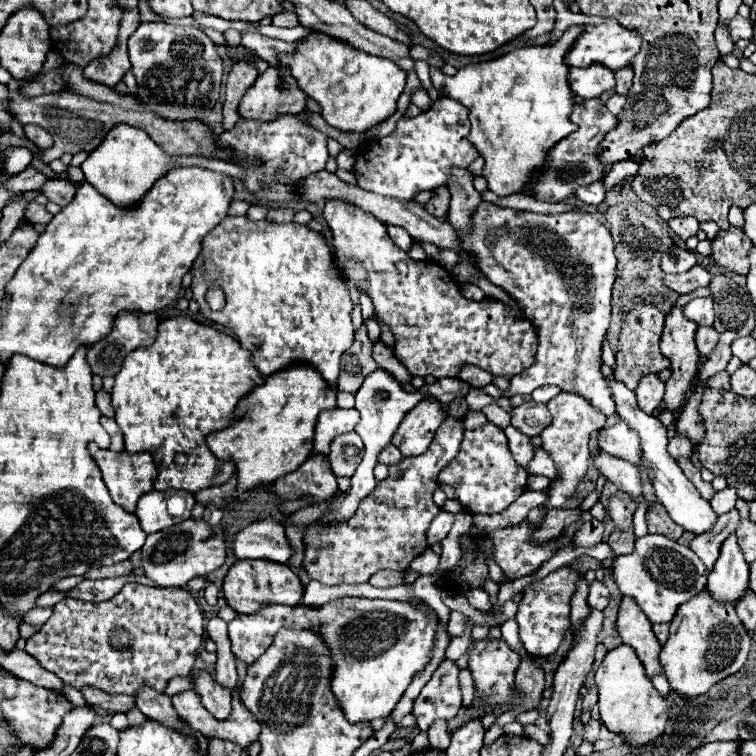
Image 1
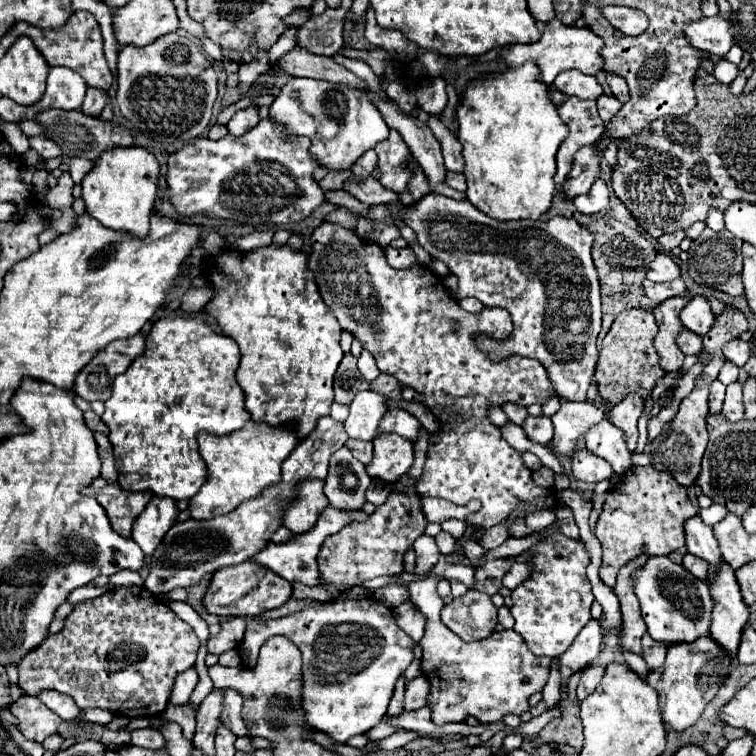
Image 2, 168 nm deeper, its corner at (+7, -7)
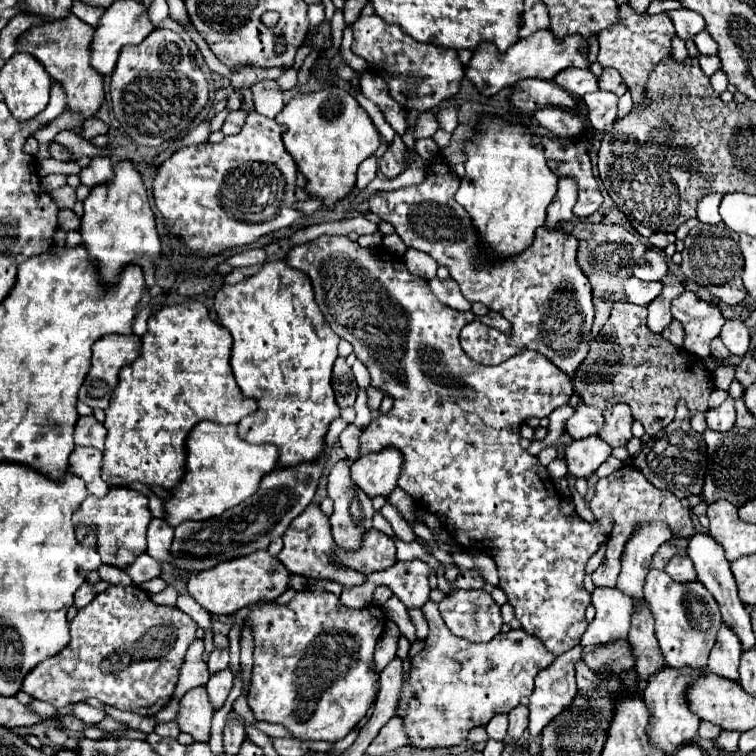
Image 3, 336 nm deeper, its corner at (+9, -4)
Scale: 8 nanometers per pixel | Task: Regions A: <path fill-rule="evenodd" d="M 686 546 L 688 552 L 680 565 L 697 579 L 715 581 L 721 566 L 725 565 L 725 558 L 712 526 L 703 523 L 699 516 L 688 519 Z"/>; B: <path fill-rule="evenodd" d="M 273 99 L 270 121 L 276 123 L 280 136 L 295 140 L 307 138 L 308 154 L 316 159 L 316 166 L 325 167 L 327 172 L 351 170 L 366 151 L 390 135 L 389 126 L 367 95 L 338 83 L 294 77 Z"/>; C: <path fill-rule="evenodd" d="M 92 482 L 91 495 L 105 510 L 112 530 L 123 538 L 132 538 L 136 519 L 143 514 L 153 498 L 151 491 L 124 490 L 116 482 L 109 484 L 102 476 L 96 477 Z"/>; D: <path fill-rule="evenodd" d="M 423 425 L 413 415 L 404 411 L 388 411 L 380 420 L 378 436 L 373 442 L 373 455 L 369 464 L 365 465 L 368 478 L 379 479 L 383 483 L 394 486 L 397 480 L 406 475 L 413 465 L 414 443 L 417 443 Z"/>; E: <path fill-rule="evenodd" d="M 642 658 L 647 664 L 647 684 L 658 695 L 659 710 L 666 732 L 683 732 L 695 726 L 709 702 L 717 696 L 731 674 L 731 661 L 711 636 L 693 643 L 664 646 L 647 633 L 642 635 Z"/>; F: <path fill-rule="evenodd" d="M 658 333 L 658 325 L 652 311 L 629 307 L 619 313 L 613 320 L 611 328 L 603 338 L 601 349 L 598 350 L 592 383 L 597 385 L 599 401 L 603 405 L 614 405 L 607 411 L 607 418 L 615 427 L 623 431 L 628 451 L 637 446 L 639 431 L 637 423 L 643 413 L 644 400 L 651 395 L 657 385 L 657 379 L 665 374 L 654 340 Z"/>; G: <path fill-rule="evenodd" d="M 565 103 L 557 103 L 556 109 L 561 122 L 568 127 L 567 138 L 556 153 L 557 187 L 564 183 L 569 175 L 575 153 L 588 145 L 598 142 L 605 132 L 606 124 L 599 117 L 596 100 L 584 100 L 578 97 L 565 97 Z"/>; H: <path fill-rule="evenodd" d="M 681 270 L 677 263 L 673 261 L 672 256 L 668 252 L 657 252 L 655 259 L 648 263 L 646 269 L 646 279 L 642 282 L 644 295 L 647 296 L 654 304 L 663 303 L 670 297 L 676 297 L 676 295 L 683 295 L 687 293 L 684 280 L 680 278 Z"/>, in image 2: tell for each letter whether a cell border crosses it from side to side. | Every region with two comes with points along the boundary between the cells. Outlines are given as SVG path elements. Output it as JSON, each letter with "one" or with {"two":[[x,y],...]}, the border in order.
{"A":{"two":[[688,553],[698,556],[707,566],[706,579]]},"B":"one","C":"one","D":{"two":[[378,434],[386,432],[396,433],[413,443]]},"E":{"two":[[668,647],[664,661],[657,668],[648,672]]},"F":{"two":[[643,400],[636,393],[630,393],[614,405]]},"G":"one","H":{"two":[[646,278],[653,282],[664,282],[679,278]]}}

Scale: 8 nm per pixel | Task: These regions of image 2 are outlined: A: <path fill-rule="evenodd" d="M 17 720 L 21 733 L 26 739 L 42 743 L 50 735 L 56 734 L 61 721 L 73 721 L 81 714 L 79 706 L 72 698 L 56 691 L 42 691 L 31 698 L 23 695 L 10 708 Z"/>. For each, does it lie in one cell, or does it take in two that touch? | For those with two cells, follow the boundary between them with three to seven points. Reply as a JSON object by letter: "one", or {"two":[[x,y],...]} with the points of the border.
{"A":{"two":[[37,697],[51,709],[64,719]]}}

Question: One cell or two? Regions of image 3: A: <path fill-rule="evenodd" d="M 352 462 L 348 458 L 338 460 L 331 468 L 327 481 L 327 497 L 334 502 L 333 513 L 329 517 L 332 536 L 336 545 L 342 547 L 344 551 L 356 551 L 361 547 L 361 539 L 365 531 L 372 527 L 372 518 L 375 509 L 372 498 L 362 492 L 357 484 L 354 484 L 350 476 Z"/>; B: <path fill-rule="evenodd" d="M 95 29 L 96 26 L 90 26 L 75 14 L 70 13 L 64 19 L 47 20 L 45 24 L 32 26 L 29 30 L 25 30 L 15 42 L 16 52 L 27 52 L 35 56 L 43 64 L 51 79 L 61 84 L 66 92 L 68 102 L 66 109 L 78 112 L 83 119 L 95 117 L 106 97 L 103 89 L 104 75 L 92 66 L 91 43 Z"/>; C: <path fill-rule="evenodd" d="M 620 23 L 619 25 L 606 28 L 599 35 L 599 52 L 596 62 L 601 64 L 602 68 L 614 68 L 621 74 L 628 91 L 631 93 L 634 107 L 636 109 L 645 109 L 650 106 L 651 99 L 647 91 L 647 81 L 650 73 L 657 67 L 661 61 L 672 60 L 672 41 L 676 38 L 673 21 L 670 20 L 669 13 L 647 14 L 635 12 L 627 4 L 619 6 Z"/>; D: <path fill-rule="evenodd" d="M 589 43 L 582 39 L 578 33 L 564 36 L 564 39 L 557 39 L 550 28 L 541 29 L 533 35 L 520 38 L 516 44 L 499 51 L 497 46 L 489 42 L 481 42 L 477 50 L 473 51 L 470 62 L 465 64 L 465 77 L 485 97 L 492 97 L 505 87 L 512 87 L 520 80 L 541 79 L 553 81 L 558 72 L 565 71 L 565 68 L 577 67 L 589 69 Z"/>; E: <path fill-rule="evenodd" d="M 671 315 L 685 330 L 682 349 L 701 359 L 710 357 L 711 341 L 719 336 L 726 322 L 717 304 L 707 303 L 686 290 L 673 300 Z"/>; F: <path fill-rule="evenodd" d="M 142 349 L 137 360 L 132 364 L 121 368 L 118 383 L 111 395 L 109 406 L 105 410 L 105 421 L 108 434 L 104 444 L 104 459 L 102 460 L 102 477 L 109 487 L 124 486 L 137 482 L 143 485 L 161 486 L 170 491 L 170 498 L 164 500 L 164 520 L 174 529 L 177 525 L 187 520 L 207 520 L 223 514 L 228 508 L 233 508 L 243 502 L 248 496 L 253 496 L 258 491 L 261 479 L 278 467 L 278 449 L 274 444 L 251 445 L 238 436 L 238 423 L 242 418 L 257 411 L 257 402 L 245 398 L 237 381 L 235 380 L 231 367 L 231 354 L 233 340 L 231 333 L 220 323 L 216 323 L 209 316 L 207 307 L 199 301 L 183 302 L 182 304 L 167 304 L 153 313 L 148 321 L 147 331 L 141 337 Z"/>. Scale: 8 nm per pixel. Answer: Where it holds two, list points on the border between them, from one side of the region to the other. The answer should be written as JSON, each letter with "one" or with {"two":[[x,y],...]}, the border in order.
{"A":"one","B":"one","C":"one","D":"one","E":"one","F":{"two":[[237,424],[222,425],[215,421],[199,421],[186,436],[184,474],[170,491]]}}

